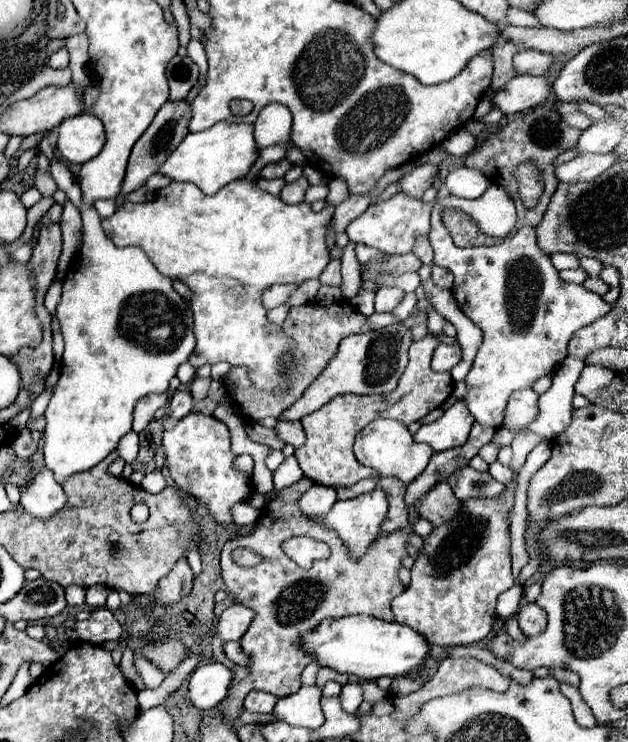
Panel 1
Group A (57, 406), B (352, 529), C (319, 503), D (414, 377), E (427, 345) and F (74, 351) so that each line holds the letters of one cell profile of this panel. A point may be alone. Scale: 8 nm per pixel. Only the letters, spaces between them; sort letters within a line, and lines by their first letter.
A F
B
C
D E

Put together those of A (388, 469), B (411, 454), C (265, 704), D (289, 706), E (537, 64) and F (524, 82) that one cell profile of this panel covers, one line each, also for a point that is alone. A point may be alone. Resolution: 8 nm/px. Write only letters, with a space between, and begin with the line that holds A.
A B
C
D
E
F

